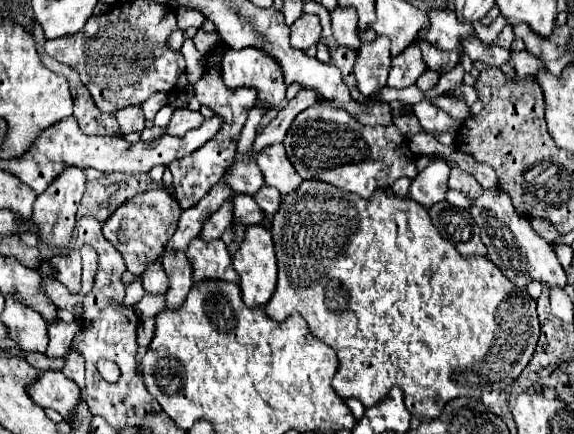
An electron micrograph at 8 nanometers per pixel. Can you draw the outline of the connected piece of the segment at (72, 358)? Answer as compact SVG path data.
M71 347L69 353L65 355L65 365L61 369L61 373L69 379L73 379L81 389L83 389L83 377L85 377L85 361L83 355L79 353L79 349Z

